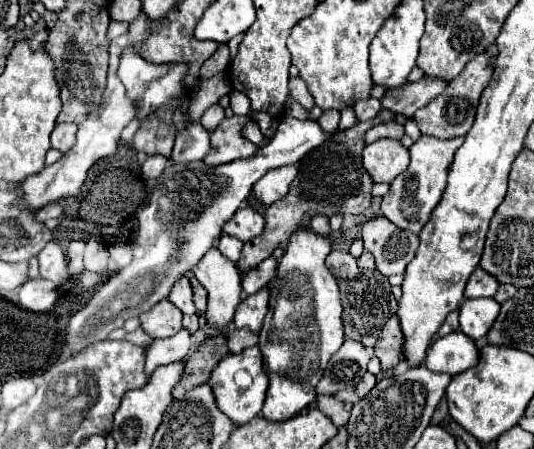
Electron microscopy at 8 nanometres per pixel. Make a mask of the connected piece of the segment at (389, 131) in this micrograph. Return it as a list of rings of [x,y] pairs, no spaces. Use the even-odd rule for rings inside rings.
[[[390,121],[390,123],[380,123],[376,127],[372,127],[368,133],[366,133],[366,143],[372,143],[376,139],[382,139],[382,137],[390,137],[390,139],[402,139],[404,135],[404,127],[396,121]]]

